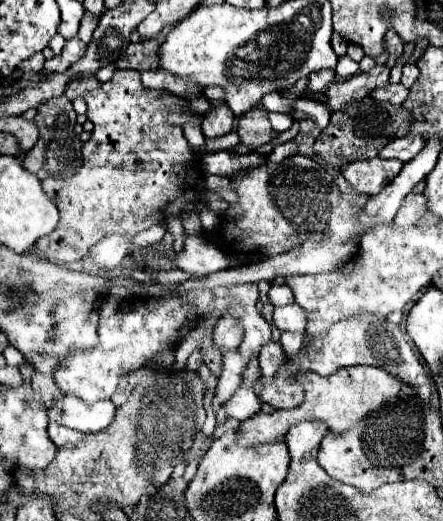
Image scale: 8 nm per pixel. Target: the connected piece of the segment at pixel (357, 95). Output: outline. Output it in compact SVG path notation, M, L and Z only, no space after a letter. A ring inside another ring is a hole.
M373 66L371 72L361 72L349 80L343 82L335 82L327 88L325 96L327 96L327 110L329 112L337 112L347 108L351 102L363 100L373 88L383 86L383 82L389 80L389 70L387 66Z

